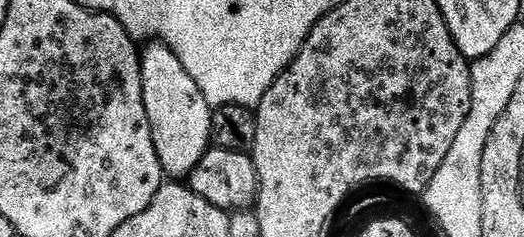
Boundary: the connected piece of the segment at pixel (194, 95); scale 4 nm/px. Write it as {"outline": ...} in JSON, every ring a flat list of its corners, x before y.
{"outline":[[150,43,141,50,142,58,142,90,144,91,144,111,148,115,148,123,152,131,152,143,156,147,156,155,162,164,163,174,170,179,186,179,204,159,207,149,211,148,210,132,212,131,212,106,204,99,200,87,196,87,196,79,184,71,180,59,166,45]]}

